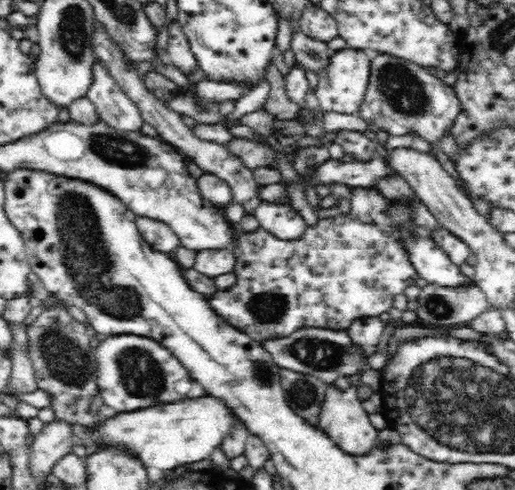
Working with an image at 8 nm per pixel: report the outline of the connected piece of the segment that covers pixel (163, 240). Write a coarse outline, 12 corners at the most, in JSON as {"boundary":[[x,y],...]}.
{"boundary":[[138,216],[137,227],[149,245],[170,254],[180,239],[169,224]]}

